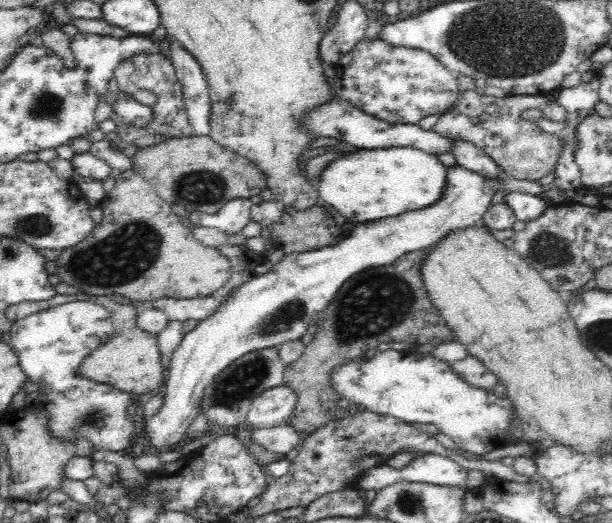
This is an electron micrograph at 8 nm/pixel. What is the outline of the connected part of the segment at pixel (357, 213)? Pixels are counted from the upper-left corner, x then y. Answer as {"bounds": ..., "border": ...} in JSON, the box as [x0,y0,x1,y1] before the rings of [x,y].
{"bounds":[317,147,447,225],"border":[[[408,147],[343,153],[322,171],[317,184],[321,205],[333,206],[339,220],[354,225],[428,208],[444,195],[447,184],[446,166],[436,155]]]}

